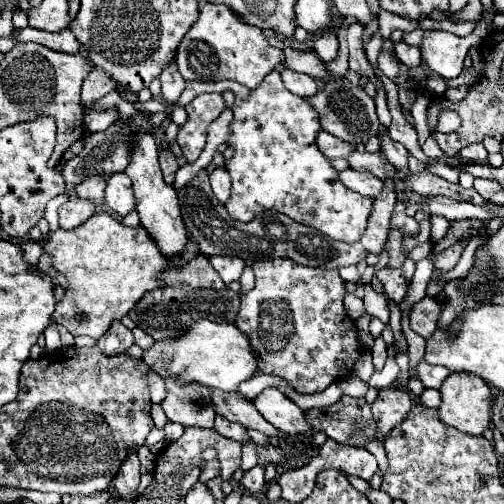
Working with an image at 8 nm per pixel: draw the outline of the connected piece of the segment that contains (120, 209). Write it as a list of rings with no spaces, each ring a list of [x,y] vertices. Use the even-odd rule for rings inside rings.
[[[116,173],[108,179],[106,185],[106,203],[112,207],[112,211],[116,211],[120,217],[126,217],[130,211],[134,211],[136,201],[134,201],[134,193],[130,187],[130,181],[124,173]]]

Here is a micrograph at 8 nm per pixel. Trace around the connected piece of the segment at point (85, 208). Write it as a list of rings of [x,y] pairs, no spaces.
[[[72,199],[60,207],[60,227],[74,229],[80,223],[84,223],[86,219],[90,219],[94,213],[96,213],[96,205],[92,205],[90,201]]]

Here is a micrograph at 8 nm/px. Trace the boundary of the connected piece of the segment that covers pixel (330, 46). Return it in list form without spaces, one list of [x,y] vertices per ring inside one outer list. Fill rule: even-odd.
[[[326,31],[326,33],[316,33],[312,35],[312,43],[314,43],[314,51],[322,61],[332,61],[338,55],[338,41],[336,41],[336,33],[334,31]]]

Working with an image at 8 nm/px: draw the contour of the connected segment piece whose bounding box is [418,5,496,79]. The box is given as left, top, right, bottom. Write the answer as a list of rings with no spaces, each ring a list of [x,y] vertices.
[[[494,5],[484,9],[484,19],[478,21],[476,29],[466,37],[458,37],[448,31],[424,31],[422,43],[418,45],[422,53],[422,63],[430,71],[436,71],[446,79],[458,77],[460,71],[464,69],[464,57],[468,49],[472,45],[480,45],[484,35],[490,31],[488,23],[492,21],[494,13],[496,13]]]

